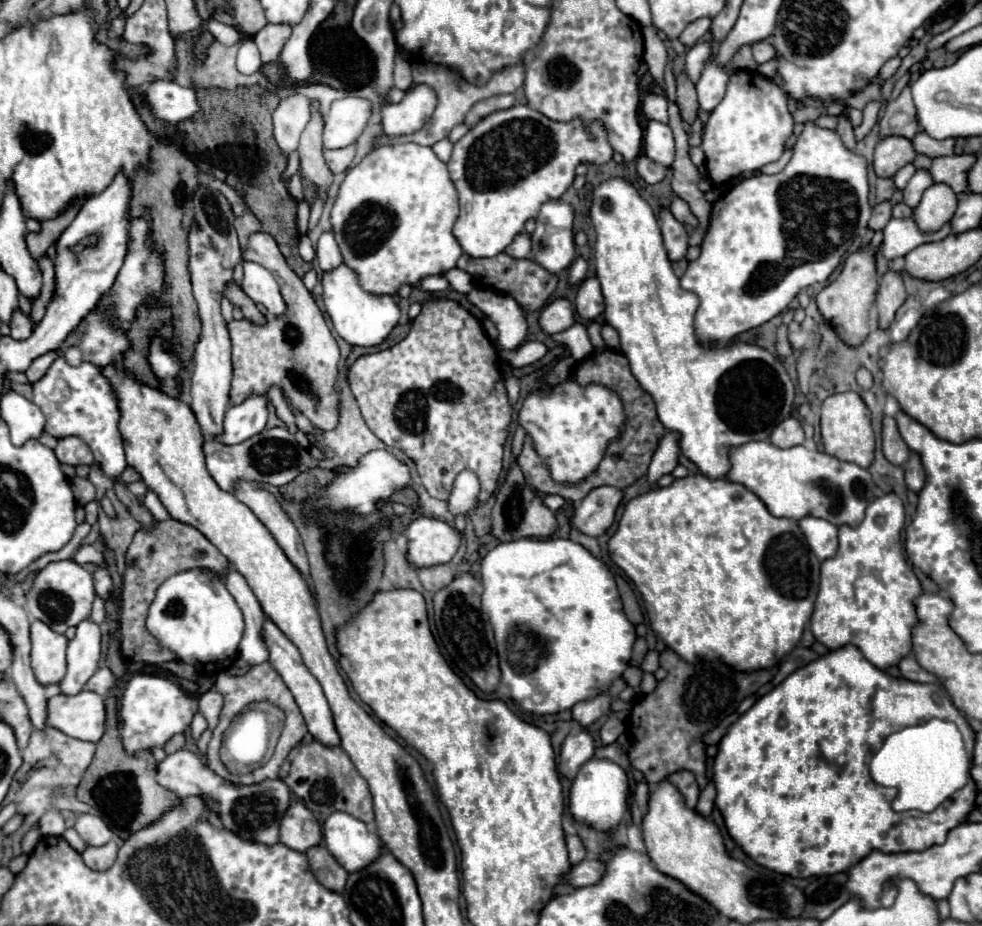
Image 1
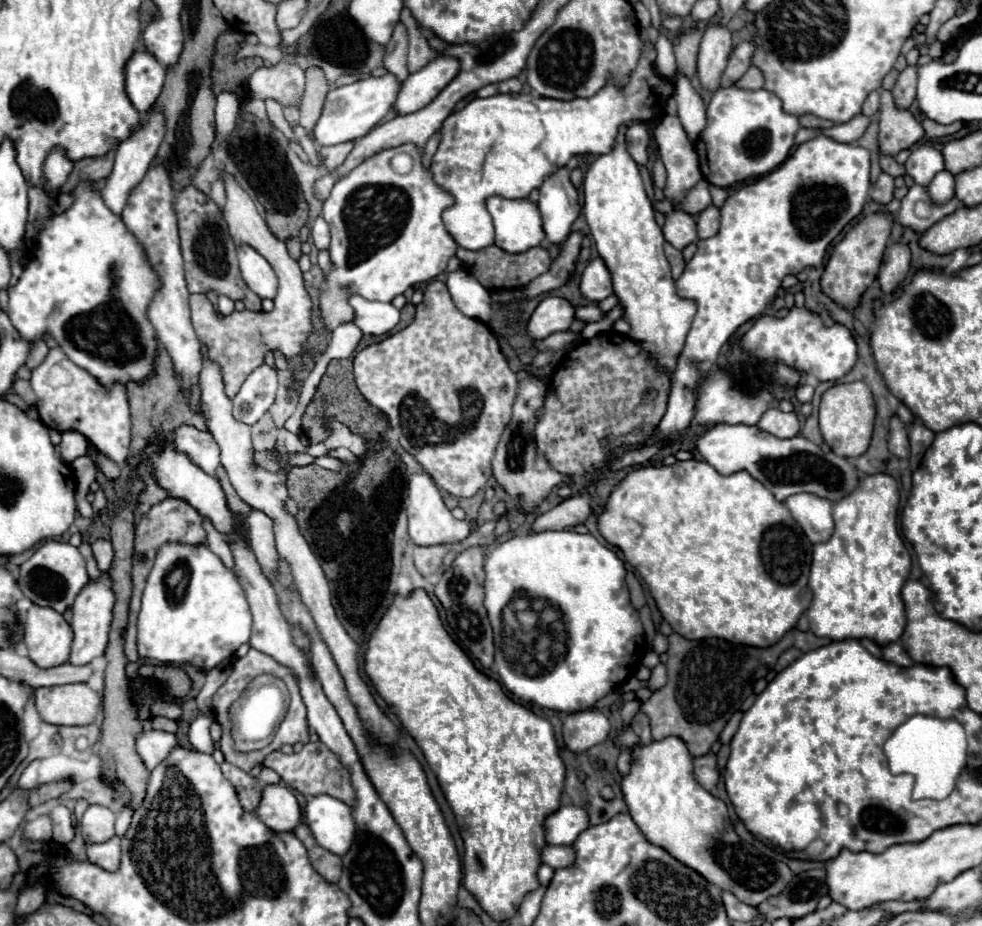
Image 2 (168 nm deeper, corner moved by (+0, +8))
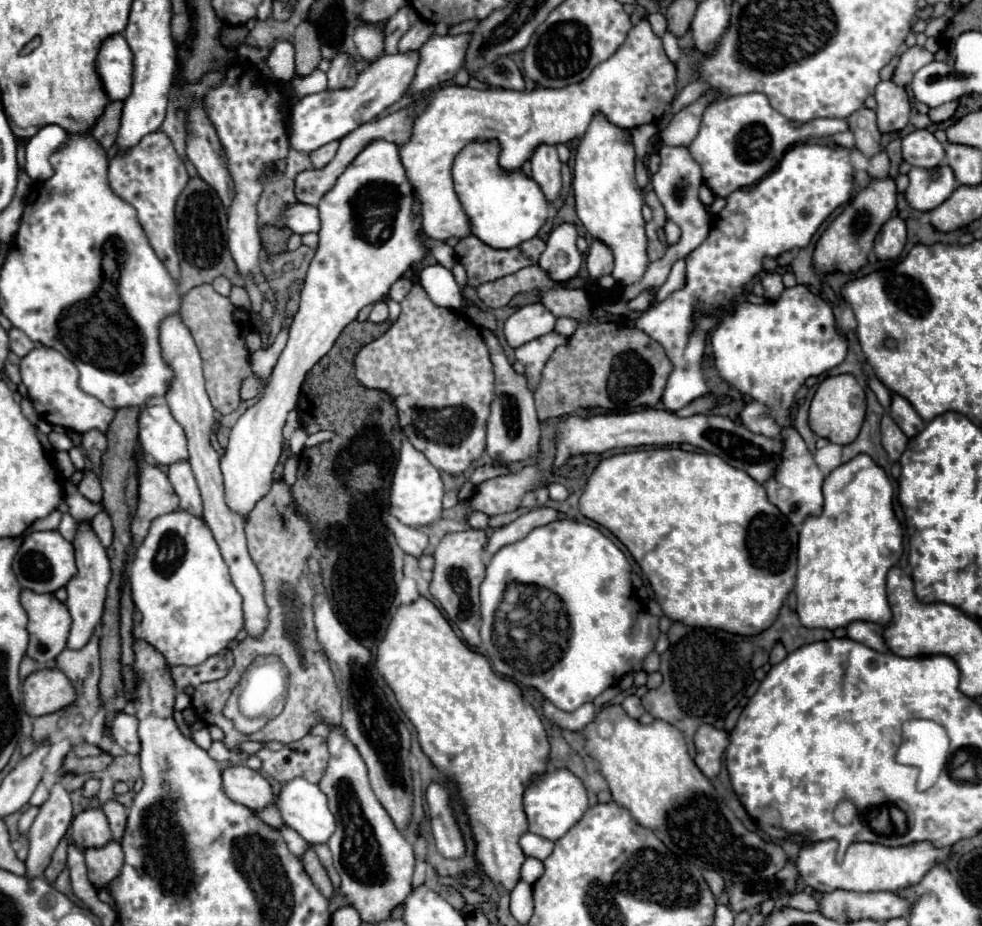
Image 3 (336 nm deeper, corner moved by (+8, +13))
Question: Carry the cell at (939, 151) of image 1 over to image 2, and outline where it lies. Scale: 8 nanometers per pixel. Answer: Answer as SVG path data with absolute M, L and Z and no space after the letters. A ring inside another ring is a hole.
M924 118L922 126L924 126L928 138L944 138L944 136L950 136L950 134L958 132L960 126L962 126L962 122L954 122L954 124L938 124L938 122L930 120L930 118Z

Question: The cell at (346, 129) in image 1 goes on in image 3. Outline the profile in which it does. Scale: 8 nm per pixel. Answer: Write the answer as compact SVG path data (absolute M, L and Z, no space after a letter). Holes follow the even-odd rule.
M418 51L412 53L396 53L396 55L382 55L376 61L368 63L368 67L358 75L354 87L346 89L326 89L314 95L302 97L290 117L292 117L292 135L290 145L300 151L314 151L330 141L342 139L360 125L374 121L380 117L384 109L396 103L408 89L418 65Z

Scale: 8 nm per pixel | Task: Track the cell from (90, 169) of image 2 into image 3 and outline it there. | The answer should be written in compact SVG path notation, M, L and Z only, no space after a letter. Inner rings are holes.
M112 101L104 115L98 119L98 123L92 127L92 137L102 145L102 149L110 149L116 141L116 133L120 127L120 113L122 113L122 101Z

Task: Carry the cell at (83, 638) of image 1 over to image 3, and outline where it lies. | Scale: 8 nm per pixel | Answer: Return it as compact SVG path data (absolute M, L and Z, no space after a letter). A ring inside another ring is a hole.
M80 523L76 537L74 537L74 549L76 549L76 569L78 573L68 581L68 601L66 607L72 615L72 629L68 637L68 649L82 649L90 637L94 635L102 613L104 613L104 601L106 601L106 587L110 581L110 563L106 557L106 549L100 545L98 537L92 533L90 523Z

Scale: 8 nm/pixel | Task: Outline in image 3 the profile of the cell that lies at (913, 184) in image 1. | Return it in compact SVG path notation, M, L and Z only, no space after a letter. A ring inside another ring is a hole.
M924 129L912 131L902 139L902 157L906 163L918 169L934 169L944 163L944 145Z

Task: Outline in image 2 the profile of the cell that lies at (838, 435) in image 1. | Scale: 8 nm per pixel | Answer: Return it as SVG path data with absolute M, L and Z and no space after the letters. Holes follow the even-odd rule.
M864 382L834 384L828 388L820 402L820 432L824 442L832 448L836 456L856 458L864 454L870 446L874 426L874 400L872 392Z

